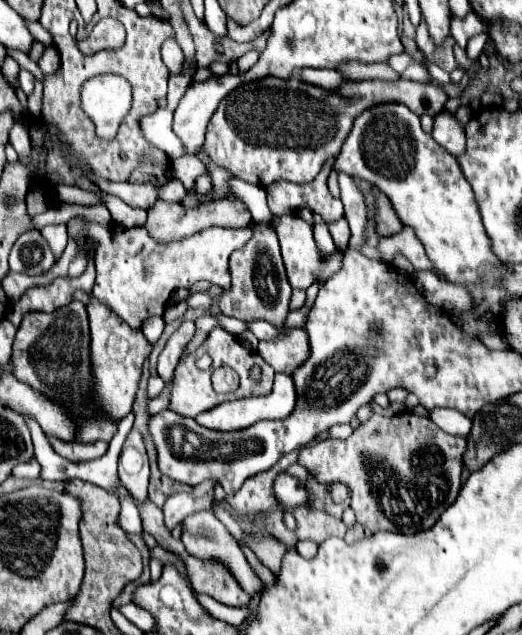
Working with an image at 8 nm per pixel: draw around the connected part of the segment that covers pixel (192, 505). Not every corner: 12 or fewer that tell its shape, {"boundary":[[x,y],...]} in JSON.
{"boundary":[[215,478],[191,492],[171,494],[163,506],[167,528],[211,510]]}

